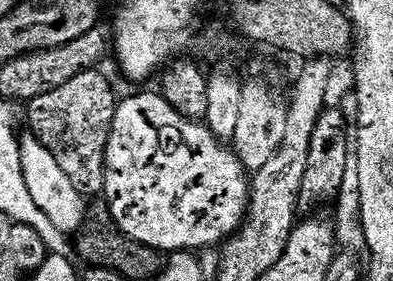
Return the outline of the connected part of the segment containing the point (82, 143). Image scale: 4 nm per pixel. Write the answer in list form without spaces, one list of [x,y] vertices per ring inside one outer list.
[[[102,69],[82,70],[73,80],[37,96],[26,107],[31,121],[30,133],[53,154],[58,168],[69,176],[73,188],[81,195],[102,195],[105,184],[105,156],[111,135],[111,125],[117,105],[115,90],[102,74]]]

